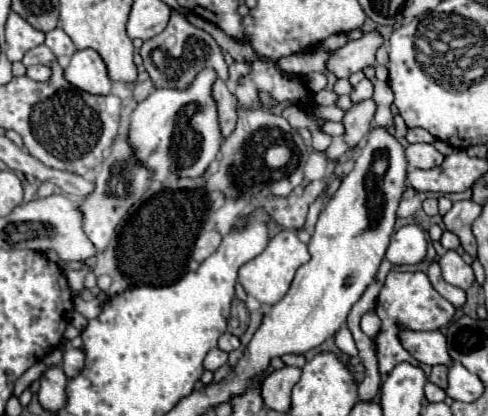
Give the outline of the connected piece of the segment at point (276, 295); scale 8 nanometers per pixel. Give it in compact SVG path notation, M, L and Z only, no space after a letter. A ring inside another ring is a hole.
M283 229L281 233L277 233L267 249L257 255L255 259L247 261L241 269L239 269L239 283L245 287L247 295L253 295L259 303L267 303L267 305L275 305L277 301L281 301L285 297L285 293L289 291L289 285L295 277L295 271L309 261L309 251L307 245L299 241L297 231L291 229Z

